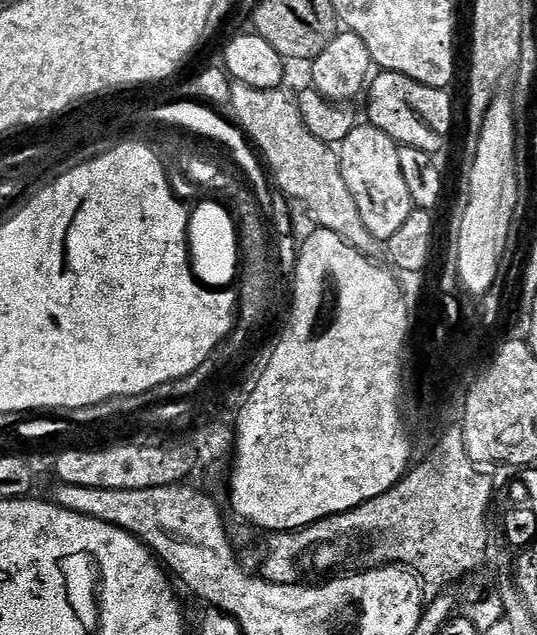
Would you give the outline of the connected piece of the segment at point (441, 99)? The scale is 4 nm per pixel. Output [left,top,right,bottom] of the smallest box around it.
[366,72,454,153]

